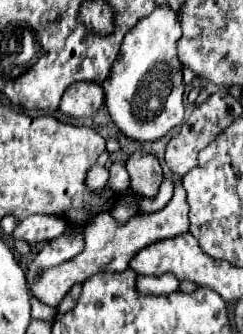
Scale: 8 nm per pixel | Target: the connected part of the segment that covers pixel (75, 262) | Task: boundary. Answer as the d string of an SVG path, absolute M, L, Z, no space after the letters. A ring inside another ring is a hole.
M177 182L175 184L175 196L171 198L171 202L153 214L135 214L129 218L127 224L119 224L117 220L113 220L113 216L109 212L97 214L87 228L83 230L85 234L85 250L71 258L69 262L63 262L59 266L53 268L45 268L39 272L39 278L35 280L35 284L31 286L31 294L47 304L47 306L57 306L65 294L71 290L73 284L77 282L85 282L87 278L91 278L97 272L123 272L129 268L129 260L137 254L139 248L157 242L157 240L165 240L165 238L175 238L183 232L189 230L189 206L187 206L187 194L183 190L183 184Z

